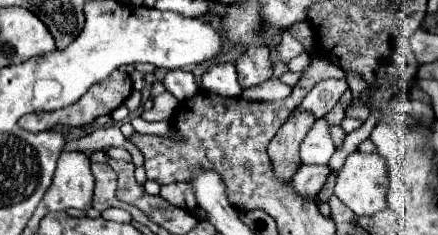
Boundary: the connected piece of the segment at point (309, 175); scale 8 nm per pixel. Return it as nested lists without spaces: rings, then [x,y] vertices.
[[[302,165],[296,175],[292,177],[292,185],[298,195],[314,199],[314,195],[322,189],[330,173],[330,167],[312,167],[312,165]]]

